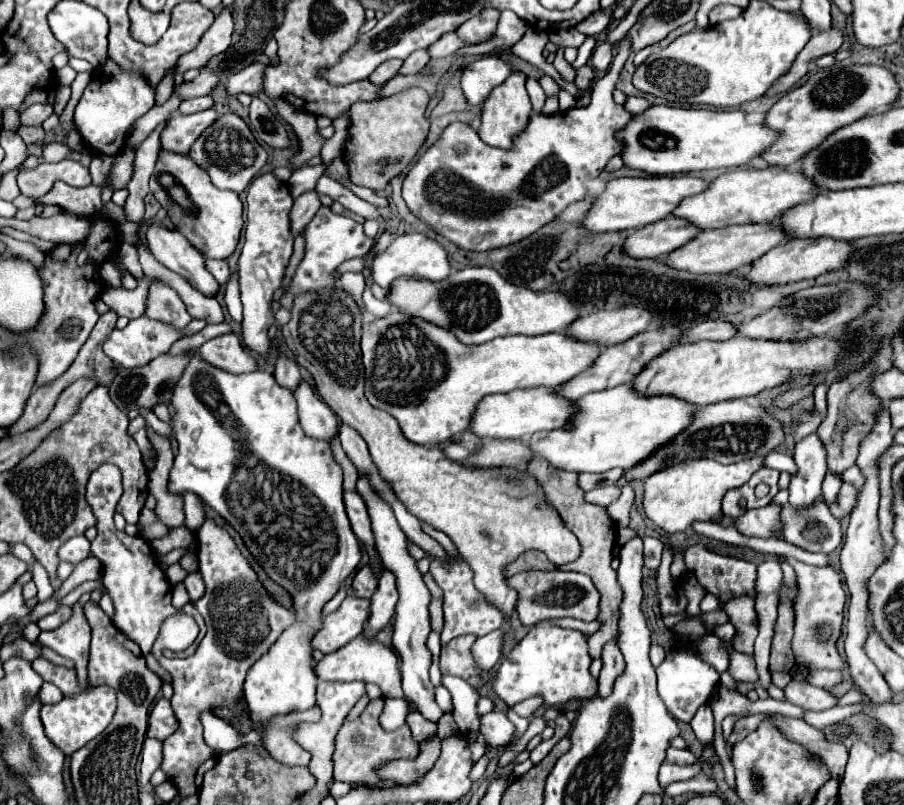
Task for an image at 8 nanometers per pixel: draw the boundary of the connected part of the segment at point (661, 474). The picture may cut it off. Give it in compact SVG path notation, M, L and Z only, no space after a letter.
M751 458L735 464L719 464L715 460L685 460L685 464L671 464L643 480L645 496L643 510L665 532L681 532L693 520L711 520L721 516L721 500L727 490L743 486L753 472L763 464L763 458Z

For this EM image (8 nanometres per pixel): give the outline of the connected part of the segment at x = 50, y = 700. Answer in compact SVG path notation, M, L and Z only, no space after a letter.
M45 682L43 688L41 688L41 692L39 692L39 700L41 700L43 704L55 704L55 702L61 700L61 692L59 692L57 686Z

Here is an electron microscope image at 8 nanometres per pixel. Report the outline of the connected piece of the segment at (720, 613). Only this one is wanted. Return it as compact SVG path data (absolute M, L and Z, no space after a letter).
M721 608L721 610L709 612L709 614L701 614L701 622L705 624L707 634L713 634L713 628L715 628L717 624L725 624L725 622L729 622L729 616L727 616L727 612Z

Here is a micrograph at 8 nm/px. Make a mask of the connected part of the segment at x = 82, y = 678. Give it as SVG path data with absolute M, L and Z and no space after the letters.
M73 604L73 616L69 622L65 622L57 630L41 632L39 642L47 648L55 650L57 654L71 658L75 662L75 670L79 676L79 682L87 686L87 660L89 660L89 640L91 640L91 628L87 624L85 612L81 604Z

